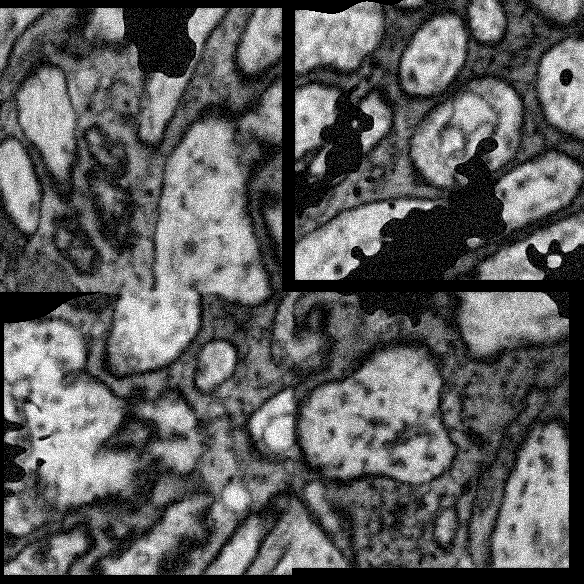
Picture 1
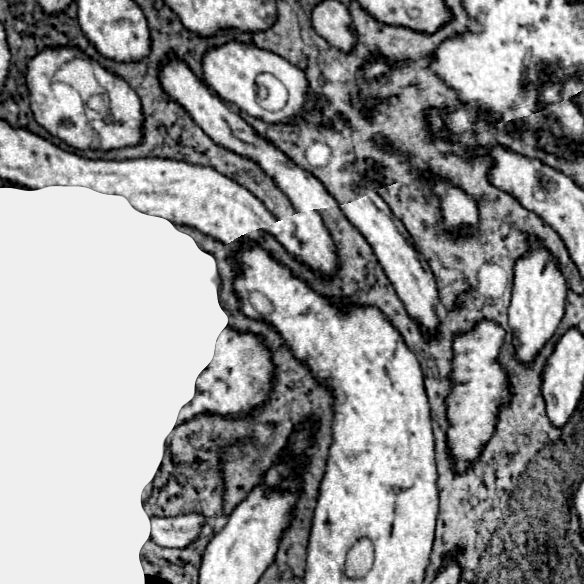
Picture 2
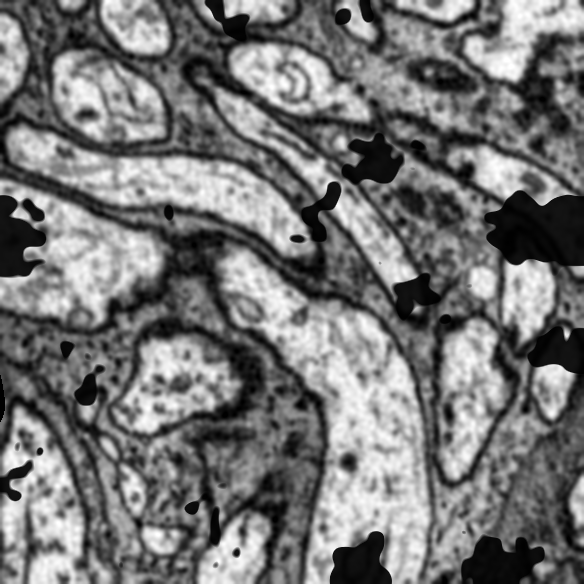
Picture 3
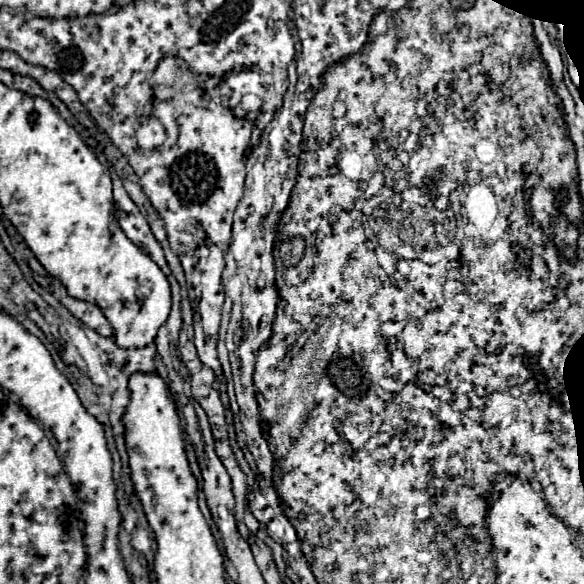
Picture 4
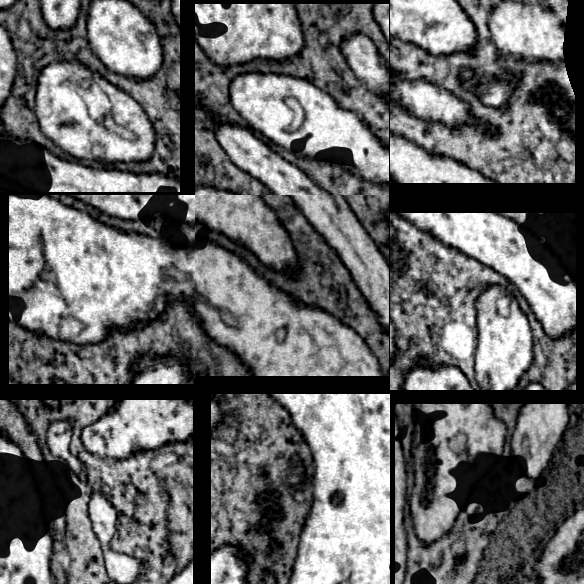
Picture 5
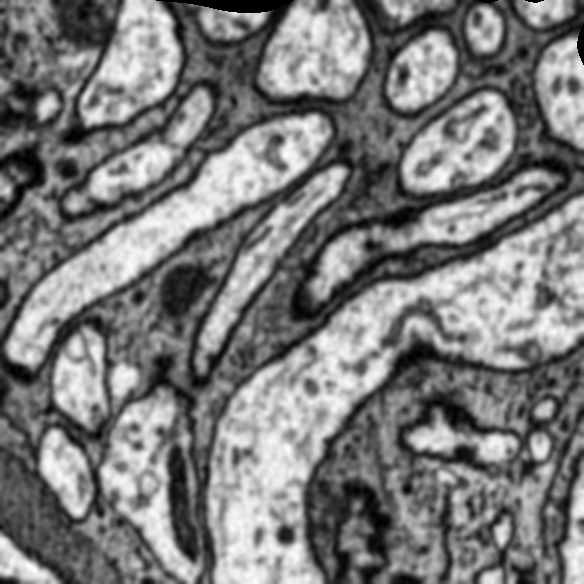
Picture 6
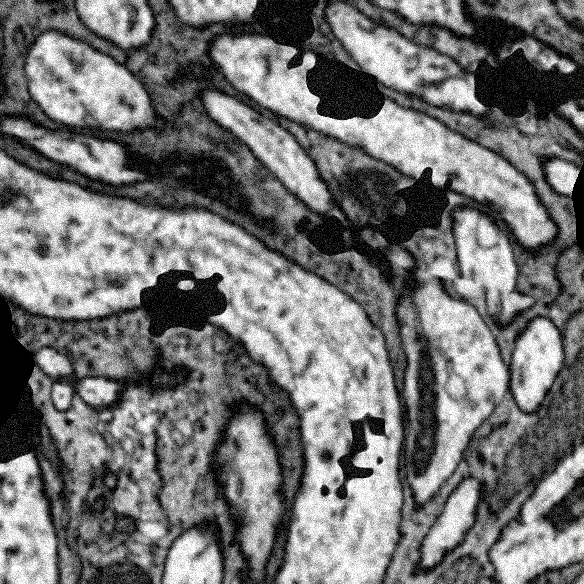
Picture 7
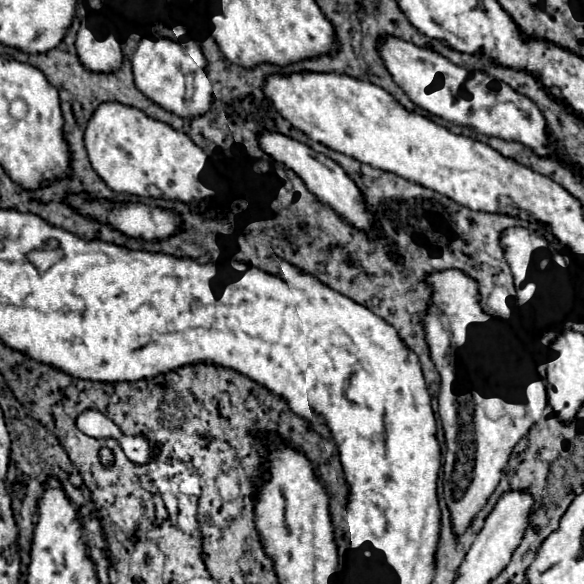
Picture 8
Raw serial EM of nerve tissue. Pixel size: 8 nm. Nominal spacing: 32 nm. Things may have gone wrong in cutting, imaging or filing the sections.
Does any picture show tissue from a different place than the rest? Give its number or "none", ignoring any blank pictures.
4

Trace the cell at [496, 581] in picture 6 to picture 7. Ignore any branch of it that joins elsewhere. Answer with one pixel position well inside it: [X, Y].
[127, 525]

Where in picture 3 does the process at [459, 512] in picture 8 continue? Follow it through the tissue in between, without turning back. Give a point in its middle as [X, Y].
[474, 389]

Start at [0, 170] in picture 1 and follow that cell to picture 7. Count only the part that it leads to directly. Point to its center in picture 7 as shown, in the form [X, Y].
[539, 358]

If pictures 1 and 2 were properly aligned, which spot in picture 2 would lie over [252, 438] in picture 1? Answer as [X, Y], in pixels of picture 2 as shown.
[298, 95]

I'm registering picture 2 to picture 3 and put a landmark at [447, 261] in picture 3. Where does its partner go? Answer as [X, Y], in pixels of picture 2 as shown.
[457, 258]

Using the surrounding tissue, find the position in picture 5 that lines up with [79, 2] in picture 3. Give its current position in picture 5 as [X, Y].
[68, 14]

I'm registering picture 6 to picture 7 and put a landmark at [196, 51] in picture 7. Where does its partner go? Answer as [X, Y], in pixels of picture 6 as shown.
[342, 129]

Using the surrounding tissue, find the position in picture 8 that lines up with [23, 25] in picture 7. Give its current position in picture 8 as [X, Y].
[79, 94]

